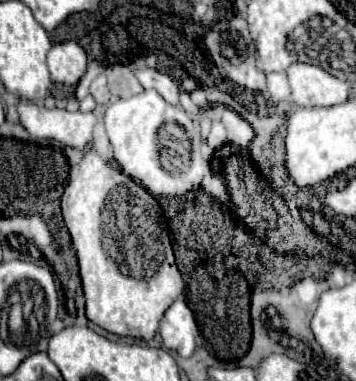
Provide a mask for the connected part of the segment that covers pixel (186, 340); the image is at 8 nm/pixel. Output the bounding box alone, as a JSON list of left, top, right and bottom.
[160,297,198,357]

